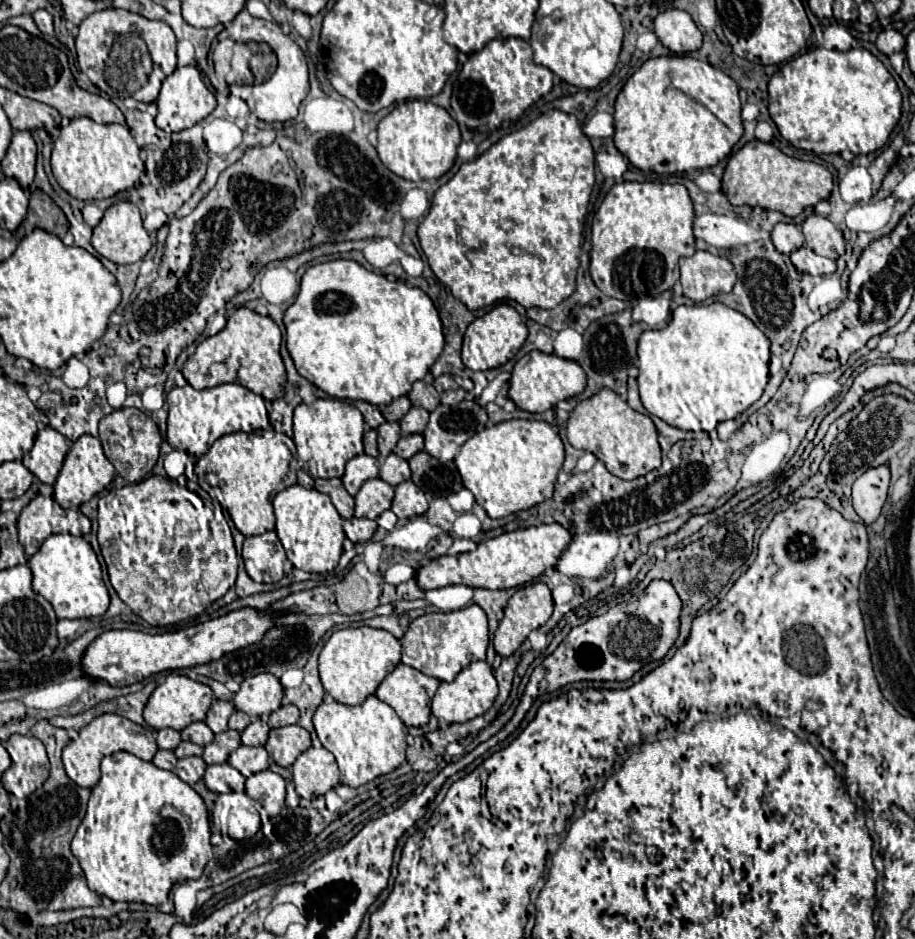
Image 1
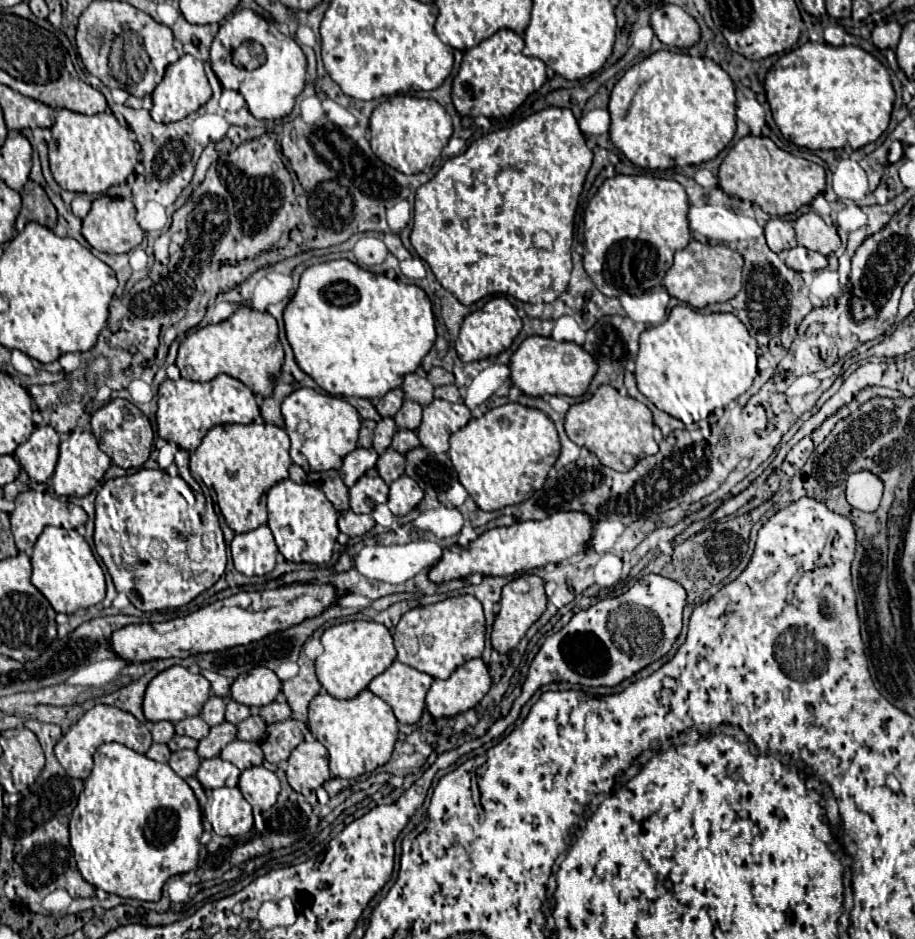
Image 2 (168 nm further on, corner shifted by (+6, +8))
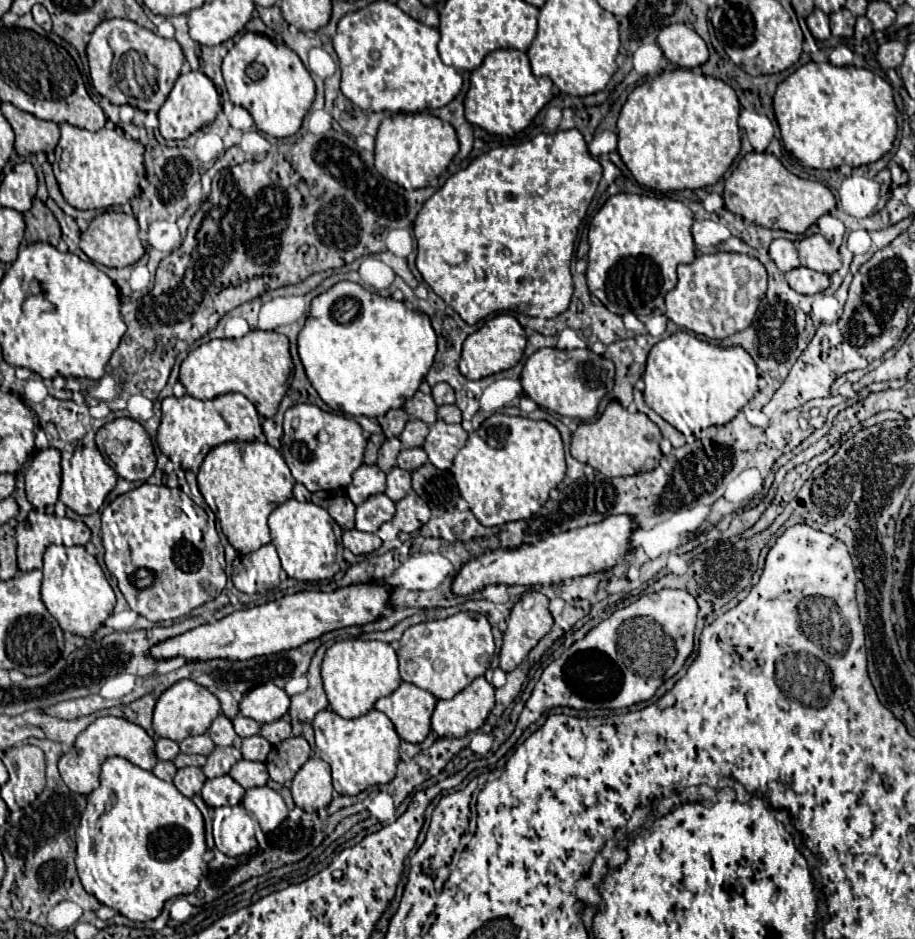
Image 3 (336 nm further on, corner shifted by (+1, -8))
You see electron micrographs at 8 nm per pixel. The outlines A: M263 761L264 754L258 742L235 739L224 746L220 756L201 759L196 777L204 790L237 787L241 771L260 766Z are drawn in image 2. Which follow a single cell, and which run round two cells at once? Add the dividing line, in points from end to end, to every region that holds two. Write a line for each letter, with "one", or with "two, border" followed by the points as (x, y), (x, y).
A: two, border (219, 756), (230, 761), (240, 771)

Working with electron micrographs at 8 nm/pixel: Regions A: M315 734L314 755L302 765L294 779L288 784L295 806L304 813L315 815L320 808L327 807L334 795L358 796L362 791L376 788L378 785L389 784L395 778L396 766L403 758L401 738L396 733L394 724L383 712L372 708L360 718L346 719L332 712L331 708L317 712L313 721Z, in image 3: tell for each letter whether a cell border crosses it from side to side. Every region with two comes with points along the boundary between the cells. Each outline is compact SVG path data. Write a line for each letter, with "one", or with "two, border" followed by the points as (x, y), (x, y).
A: two, border (314, 754), (319, 756), (328, 765), (334, 794)

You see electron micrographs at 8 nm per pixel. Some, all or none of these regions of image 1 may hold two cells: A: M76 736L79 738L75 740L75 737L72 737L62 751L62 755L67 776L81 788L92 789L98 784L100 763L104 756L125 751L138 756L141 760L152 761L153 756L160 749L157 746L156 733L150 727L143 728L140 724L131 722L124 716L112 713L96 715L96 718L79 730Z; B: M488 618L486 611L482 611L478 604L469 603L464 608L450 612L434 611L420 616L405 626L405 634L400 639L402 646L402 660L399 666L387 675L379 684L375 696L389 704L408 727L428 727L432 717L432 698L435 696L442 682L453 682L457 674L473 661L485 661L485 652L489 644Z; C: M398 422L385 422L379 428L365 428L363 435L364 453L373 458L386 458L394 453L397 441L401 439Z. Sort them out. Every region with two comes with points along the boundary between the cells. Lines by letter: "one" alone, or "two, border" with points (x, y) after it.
A: one
B: two, border (401, 663), (410, 665), (439, 681)
C: two, border (376, 429), (377, 443), (379, 457)

